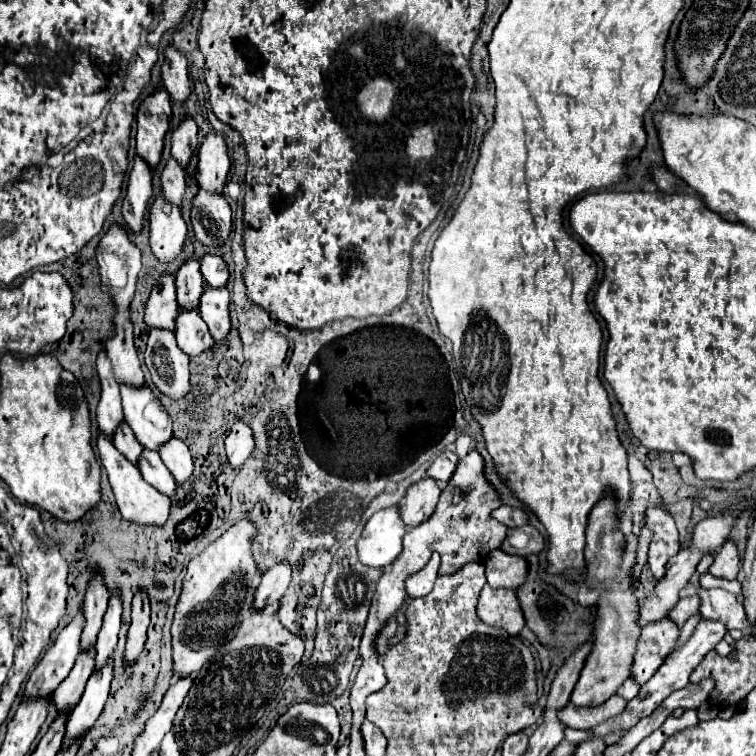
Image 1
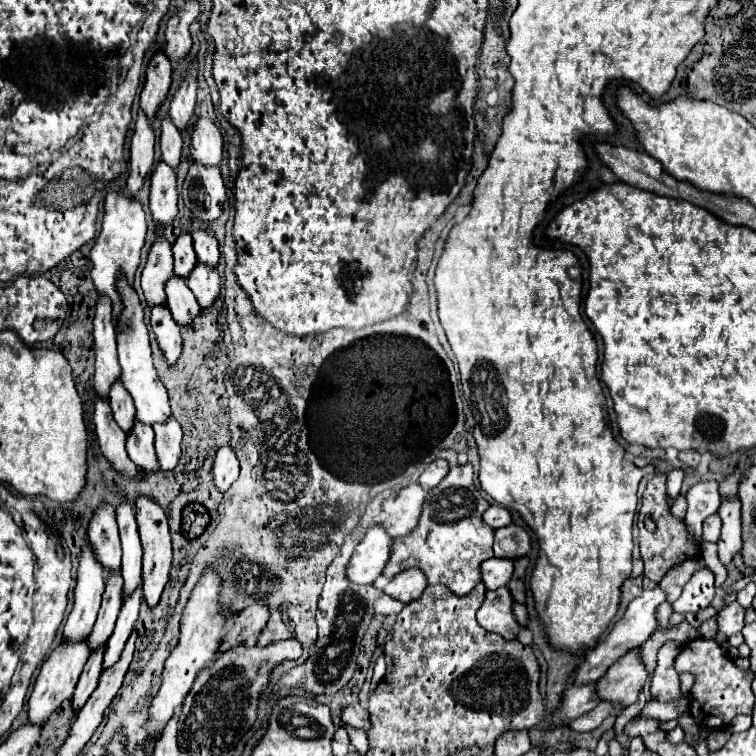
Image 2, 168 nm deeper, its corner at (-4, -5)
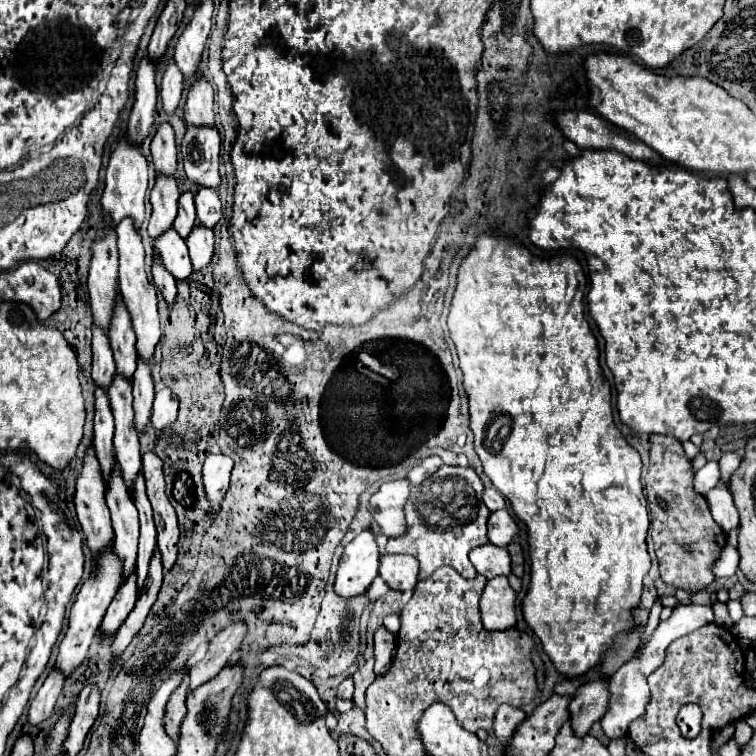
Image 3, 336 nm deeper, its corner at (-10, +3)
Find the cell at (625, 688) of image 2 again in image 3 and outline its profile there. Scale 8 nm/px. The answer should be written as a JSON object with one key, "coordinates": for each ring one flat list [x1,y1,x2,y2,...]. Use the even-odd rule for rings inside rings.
{"coordinates":[[598,675,596,679,584,683,574,693,570,703,570,719,576,735,586,735,594,721,600,721,606,715,610,703,608,679]]}

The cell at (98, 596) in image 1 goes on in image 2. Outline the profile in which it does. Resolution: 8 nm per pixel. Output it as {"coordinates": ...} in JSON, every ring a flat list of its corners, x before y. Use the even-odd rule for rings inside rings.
{"coordinates":[[102,501,88,525,88,537,96,549,98,561,104,565,106,571,110,569,120,569,120,557,122,557,122,547,120,547,120,535,118,535,118,523,114,509,108,501]]}

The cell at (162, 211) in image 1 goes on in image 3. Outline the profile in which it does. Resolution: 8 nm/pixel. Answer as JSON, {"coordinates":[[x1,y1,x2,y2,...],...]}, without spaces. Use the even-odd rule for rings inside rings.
{"coordinates":[[162,123,152,139,152,163,156,167,156,173,174,177,176,165,178,165,178,151,174,141,174,129,170,123]]}

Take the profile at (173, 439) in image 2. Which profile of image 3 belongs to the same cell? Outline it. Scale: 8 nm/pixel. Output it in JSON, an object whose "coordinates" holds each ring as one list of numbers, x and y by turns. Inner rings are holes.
{"coordinates":[[158,389,154,407,152,407,152,427,156,431,164,431,178,419,178,397,170,389]]}

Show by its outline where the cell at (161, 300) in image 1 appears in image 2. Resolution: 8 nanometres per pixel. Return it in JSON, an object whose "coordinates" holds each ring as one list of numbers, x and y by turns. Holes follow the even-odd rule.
{"coordinates":[[156,225,156,241,148,251,146,265,142,269,142,291,150,307,166,303,164,285,168,277,172,277,174,259,172,259,172,243,164,237,164,229]]}

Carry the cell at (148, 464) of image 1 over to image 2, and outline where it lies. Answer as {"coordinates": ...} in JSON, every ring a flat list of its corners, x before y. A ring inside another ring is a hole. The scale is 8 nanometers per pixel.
{"coordinates":[[134,419,132,433,128,433,126,437,126,451,128,457,132,457,132,461,140,465,140,469,144,469,146,473,160,469,154,453,154,431,150,425,144,425,142,421]]}

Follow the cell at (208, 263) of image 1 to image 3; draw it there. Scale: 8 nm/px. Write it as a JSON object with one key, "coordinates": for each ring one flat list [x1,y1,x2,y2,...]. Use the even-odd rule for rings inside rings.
{"coordinates":[[198,189,194,203,198,211,198,225,206,229,214,229,216,223,222,219,222,207,220,207,218,193,214,189]]}

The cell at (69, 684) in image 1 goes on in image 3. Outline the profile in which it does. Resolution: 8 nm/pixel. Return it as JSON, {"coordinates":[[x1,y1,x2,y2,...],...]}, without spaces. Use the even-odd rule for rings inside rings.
{"coordinates":[[118,467,114,469,114,481,110,481,106,491,106,505,112,515,114,527,114,553,122,563,120,583,126,583,128,577,136,569,136,553,138,553,138,511,132,503,132,497,126,493,122,485,122,477,118,477]]}

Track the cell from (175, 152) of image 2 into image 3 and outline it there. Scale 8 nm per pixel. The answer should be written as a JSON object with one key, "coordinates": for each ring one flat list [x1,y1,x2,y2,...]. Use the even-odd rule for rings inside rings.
{"coordinates":[[170,63,166,73,164,73,162,85,160,85,160,97,162,97,162,103,164,103,164,111,168,115,176,113,180,99,182,99,182,89,184,89,182,73,176,69,176,63]]}

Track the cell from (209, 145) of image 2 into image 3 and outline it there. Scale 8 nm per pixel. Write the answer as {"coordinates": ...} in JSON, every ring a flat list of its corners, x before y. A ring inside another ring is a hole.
{"coordinates":[[198,77,190,89,184,105,184,121,194,127,216,127,214,115,214,91,212,85]]}

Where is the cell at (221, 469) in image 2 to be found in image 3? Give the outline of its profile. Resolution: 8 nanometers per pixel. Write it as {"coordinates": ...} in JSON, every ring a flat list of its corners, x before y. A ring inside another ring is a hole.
{"coordinates":[[212,453,204,461,202,475,204,475,206,495,212,503,212,513,218,513,220,509,220,501,230,485,232,469,234,469,234,461,224,453]]}

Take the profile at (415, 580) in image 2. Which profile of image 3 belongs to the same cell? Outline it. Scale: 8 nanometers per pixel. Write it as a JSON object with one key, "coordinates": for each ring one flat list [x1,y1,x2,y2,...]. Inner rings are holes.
{"coordinates":[[382,555,380,577,396,591,414,591,420,565,410,555]]}

